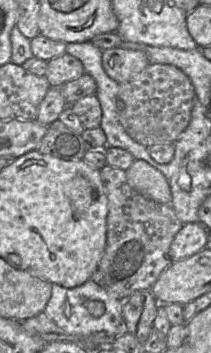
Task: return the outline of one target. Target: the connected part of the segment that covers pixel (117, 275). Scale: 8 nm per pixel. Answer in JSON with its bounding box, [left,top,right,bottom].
[98,164,183,300]

